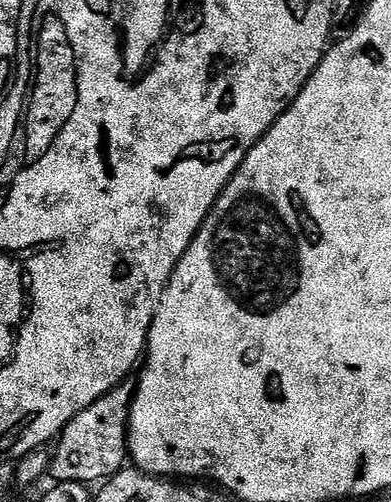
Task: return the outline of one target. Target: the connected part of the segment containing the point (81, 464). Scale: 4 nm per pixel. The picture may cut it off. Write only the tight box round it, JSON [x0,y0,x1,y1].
[48,382,135,486]

